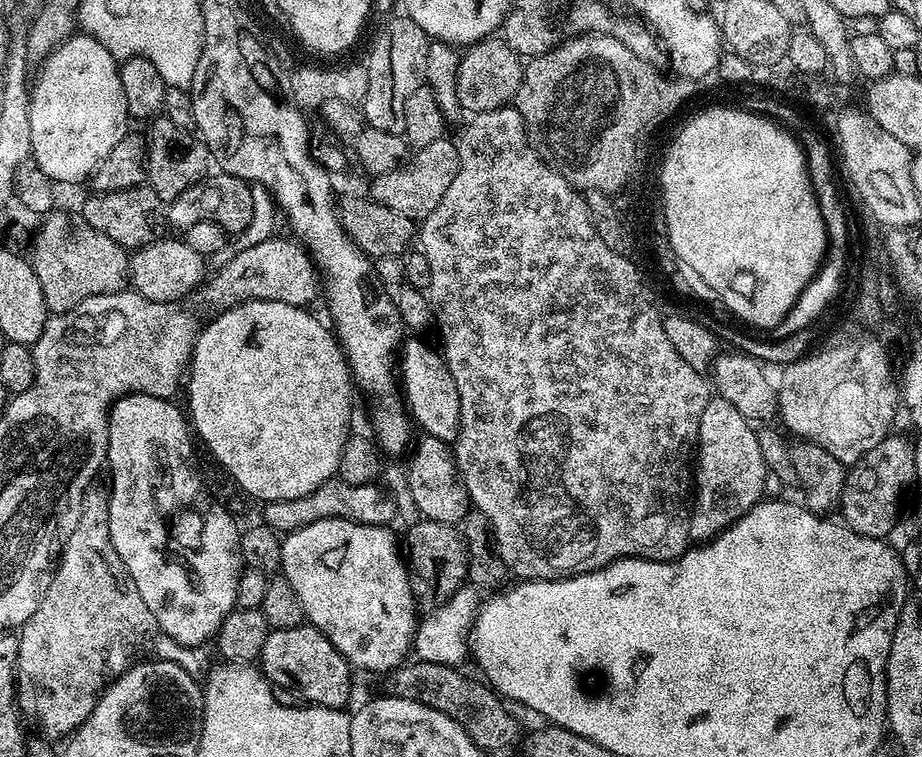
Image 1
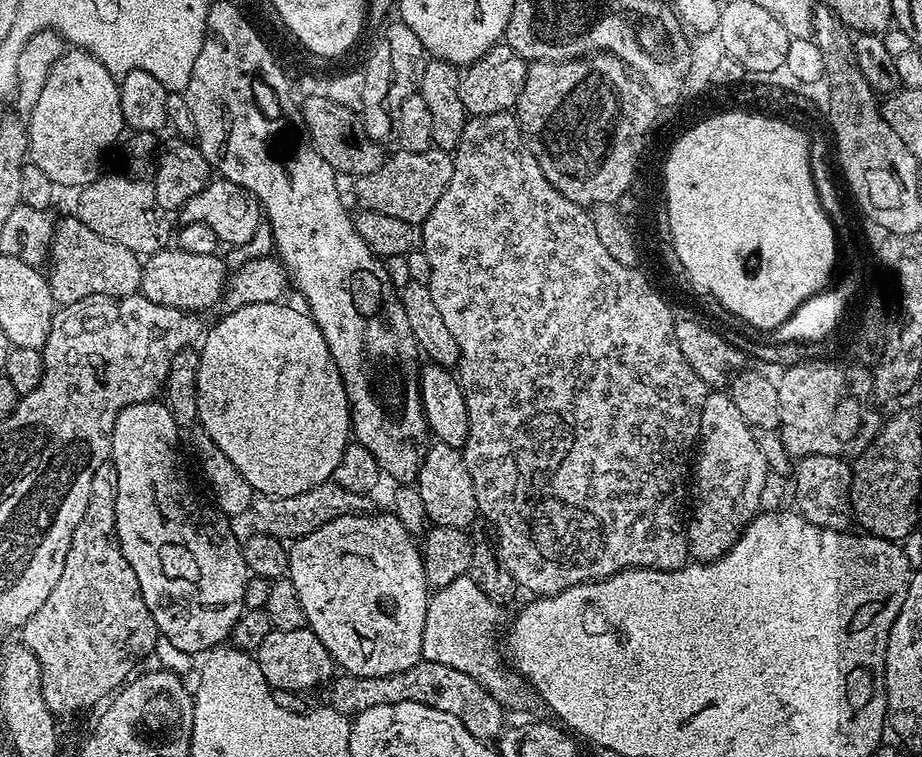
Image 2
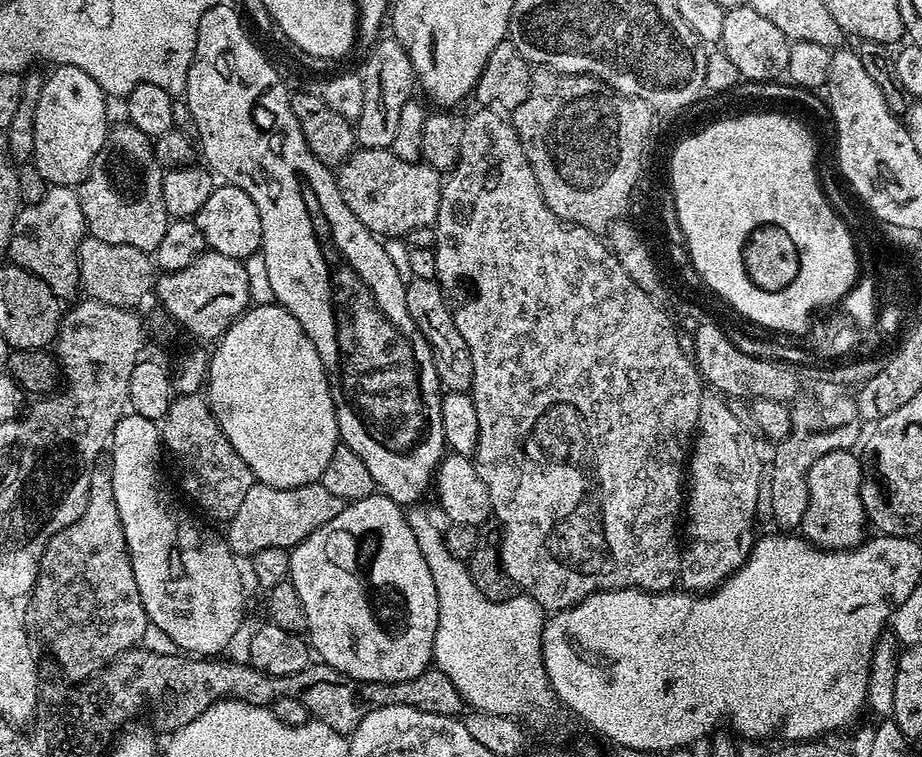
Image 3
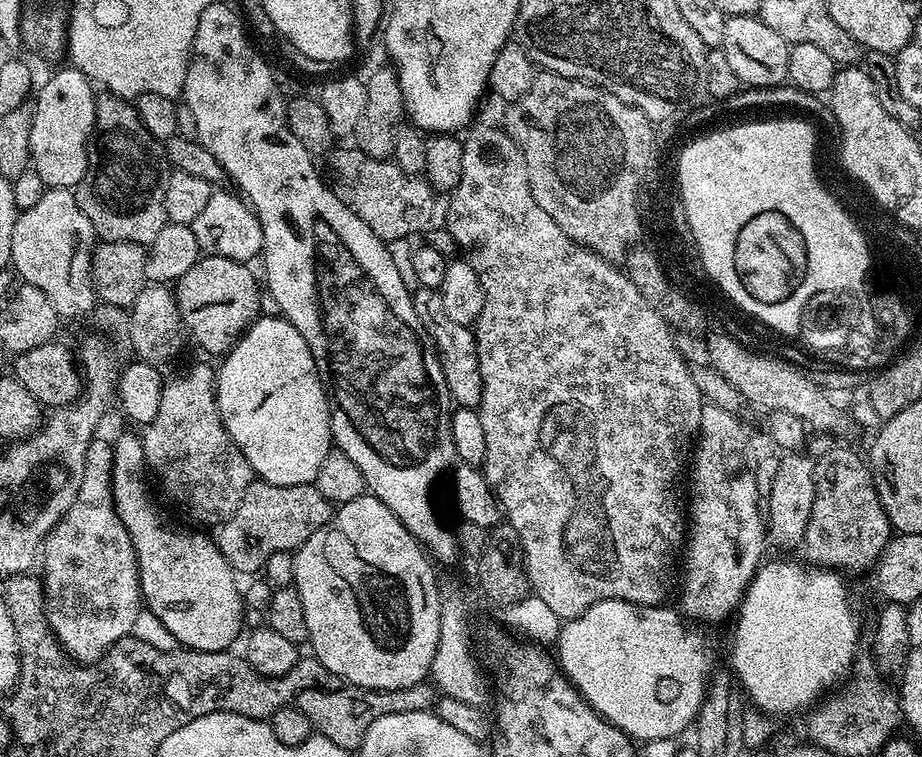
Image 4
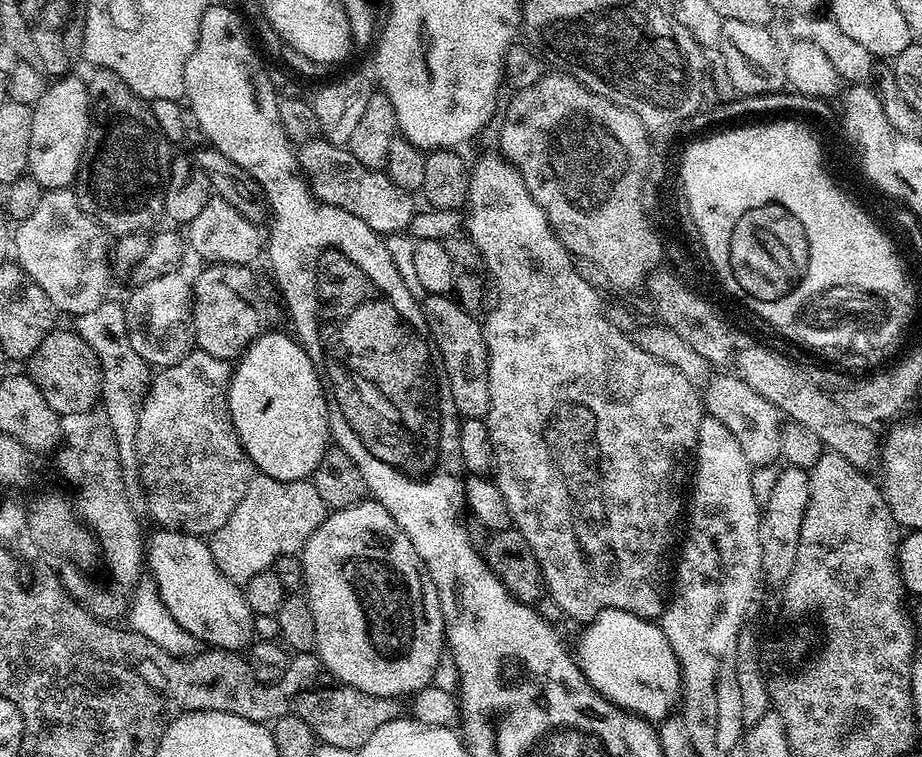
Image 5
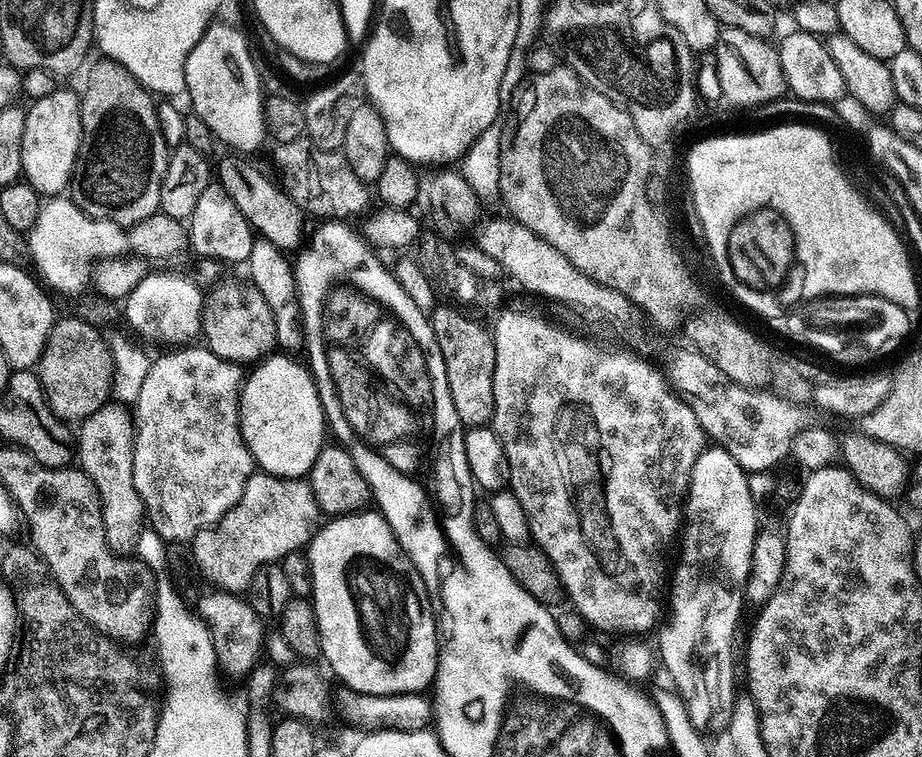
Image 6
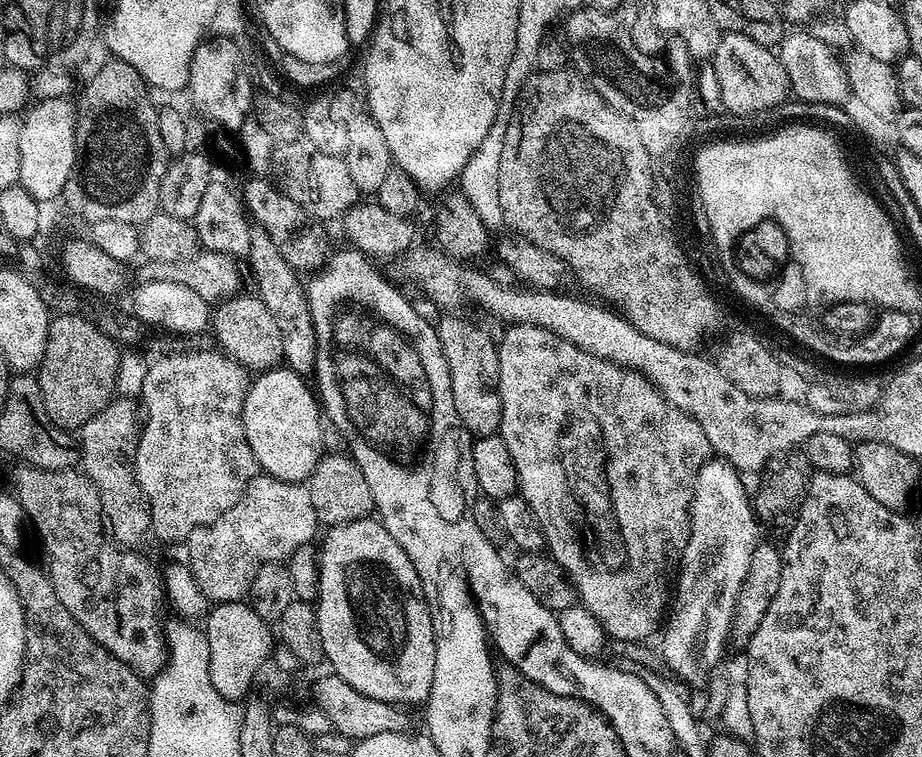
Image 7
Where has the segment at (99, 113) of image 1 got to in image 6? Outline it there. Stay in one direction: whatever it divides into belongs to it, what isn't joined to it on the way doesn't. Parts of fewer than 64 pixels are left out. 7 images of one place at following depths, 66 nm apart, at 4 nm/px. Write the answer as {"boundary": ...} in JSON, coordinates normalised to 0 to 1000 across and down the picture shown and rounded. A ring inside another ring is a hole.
{"boundary":[[[57,115],[50,129],[41,129],[29,139],[24,172],[25,236],[44,260],[64,260],[78,242],[78,226],[85,209],[89,182],[87,122]]]}

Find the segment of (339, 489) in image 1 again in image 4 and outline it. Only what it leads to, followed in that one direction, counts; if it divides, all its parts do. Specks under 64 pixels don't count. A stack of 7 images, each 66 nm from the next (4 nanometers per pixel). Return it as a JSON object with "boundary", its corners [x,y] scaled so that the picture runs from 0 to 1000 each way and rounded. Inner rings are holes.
{"boundary":[[[278,631],[267,647],[258,674],[233,699],[232,712],[247,746],[257,757],[281,757],[293,732],[326,724],[336,705],[358,691],[361,680],[361,667],[343,646],[342,638],[302,642]]]}

